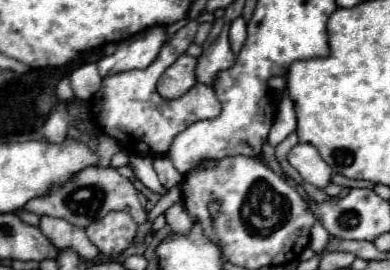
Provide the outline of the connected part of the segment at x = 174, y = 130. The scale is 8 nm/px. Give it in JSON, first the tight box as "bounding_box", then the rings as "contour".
{"bounding_box":[93,21,221,155],"contour":[[[187,21],[185,27],[181,27],[171,39],[167,39],[157,55],[157,59],[147,69],[133,69],[125,73],[117,73],[111,77],[105,77],[101,83],[101,89],[95,93],[93,99],[93,121],[103,129],[103,133],[111,135],[119,141],[119,145],[127,151],[137,151],[139,143],[143,141],[143,153],[149,155],[165,155],[173,137],[179,135],[183,129],[193,125],[201,119],[213,119],[221,113],[221,103],[209,85],[195,85],[187,91],[187,95],[181,95],[179,99],[163,99],[155,83],[159,75],[177,59],[181,57],[187,47],[193,43],[193,37],[197,33],[197,21]]]}

